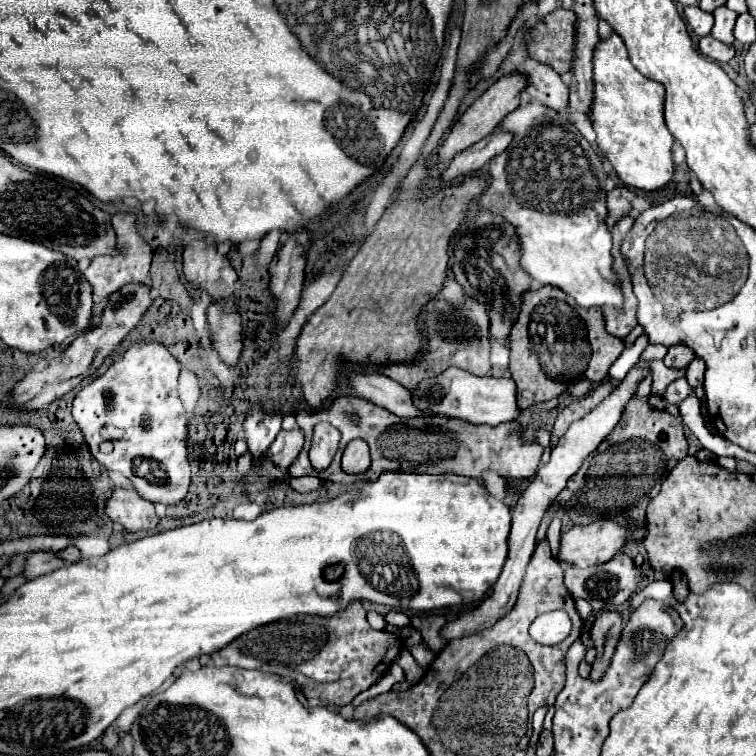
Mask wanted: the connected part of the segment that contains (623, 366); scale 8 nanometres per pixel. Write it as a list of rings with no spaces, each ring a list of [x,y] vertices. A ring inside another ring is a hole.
[[[640,336],[640,338],[638,338],[632,346],[628,346],[628,348],[622,352],[622,356],[612,364],[610,376],[612,376],[612,378],[618,378],[618,380],[626,378],[626,374],[636,366],[636,362],[638,362],[638,358],[640,358],[640,354],[644,352],[646,346],[648,346],[648,340],[644,340],[644,336]]]

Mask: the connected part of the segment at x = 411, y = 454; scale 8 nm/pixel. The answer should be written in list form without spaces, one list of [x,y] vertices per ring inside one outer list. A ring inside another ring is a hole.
[[[338,396],[330,406],[322,410],[304,410],[296,408],[294,410],[296,422],[302,428],[306,442],[294,464],[290,466],[292,476],[318,476],[324,480],[340,482],[346,484],[348,474],[342,472],[340,468],[340,458],[344,446],[354,440],[362,438],[370,446],[372,454],[372,464],[364,474],[358,474],[358,480],[364,482],[374,482],[380,474],[384,472],[408,472],[408,474],[460,474],[460,476],[470,476],[482,482],[482,474],[486,472],[496,472],[498,476],[504,478],[504,484],[510,486],[512,480],[526,480],[532,478],[538,472],[540,456],[544,448],[532,440],[526,440],[524,426],[518,420],[502,422],[498,426],[472,426],[468,422],[456,420],[456,418],[446,418],[446,416],[414,416],[414,418],[402,418],[392,412],[386,412],[384,408],[356,398],[356,396]],[[356,412],[358,422],[350,422],[348,414]],[[318,422],[330,422],[336,426],[342,434],[338,452],[332,460],[332,464],[326,470],[314,470],[308,460],[308,448],[310,448],[310,436],[312,428]]]

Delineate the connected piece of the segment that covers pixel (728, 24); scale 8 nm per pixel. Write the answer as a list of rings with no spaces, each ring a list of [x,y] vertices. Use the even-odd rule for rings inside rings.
[[[726,6],[716,8],[712,14],[714,14],[712,36],[714,36],[716,40],[724,42],[724,44],[732,44],[732,42],[734,42],[734,34],[732,34],[732,30],[734,30],[734,22],[736,22],[738,14],[732,12],[732,10],[728,10]]]

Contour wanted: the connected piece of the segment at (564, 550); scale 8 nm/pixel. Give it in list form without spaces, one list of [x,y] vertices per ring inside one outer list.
[[[596,520],[592,524],[586,526],[572,526],[570,530],[562,532],[560,538],[560,548],[558,554],[554,556],[554,560],[560,562],[568,562],[576,568],[590,568],[590,566],[598,566],[608,562],[620,548],[622,544],[628,540],[628,530],[626,526],[614,522],[614,520]]]

